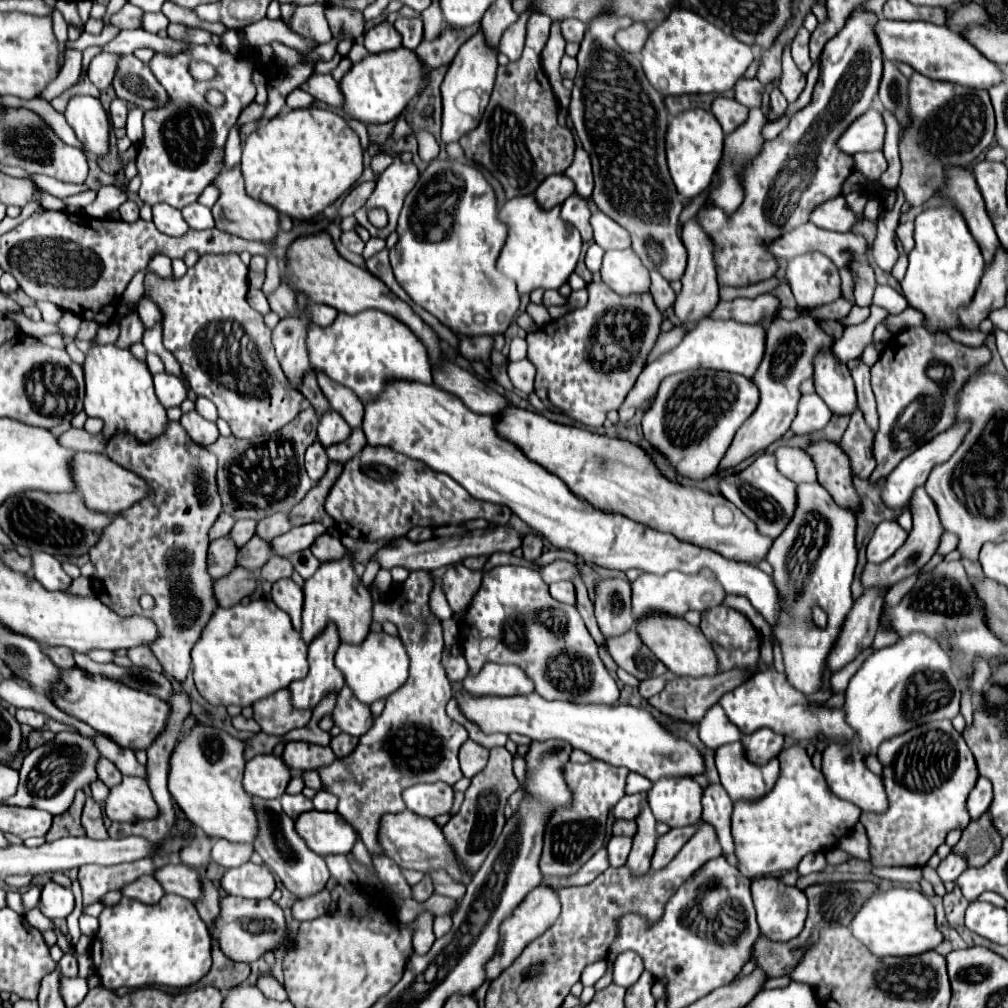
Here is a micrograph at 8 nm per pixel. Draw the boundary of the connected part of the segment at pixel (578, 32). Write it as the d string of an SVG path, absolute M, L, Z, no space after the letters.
M563 20L561 22L561 34L567 42L581 42L585 30L587 30L585 22L579 22L579 20Z

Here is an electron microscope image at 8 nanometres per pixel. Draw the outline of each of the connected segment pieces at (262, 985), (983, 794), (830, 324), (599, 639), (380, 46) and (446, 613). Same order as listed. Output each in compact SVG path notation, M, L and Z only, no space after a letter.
M261 976L259 982L257 982L257 988L259 988L267 998L287 1000L287 992L285 992L285 988L283 988L273 976Z
M979 778L967 798L967 812L969 812L971 820L977 820L979 816L983 816L983 812L989 810L991 800L993 800L991 782L987 778Z
M819 321L819 325L827 334L830 336L833 336L834 341L837 341L839 338L841 338L843 334L843 326L837 322L837 321Z
M575 576L575 580L571 580L571 582L573 582L575 594L577 594L575 606L577 606L579 614L581 614L581 618L585 620L587 630L591 632L591 636L595 638L597 644L605 644L605 636L601 634L601 630L599 630L599 626L597 626L597 622L595 622L595 616L593 616L593 602L591 602L589 596L587 596L587 588L585 588L583 580L581 580L579 576Z
M381 22L377 26L373 26L371 30L365 32L365 48L371 54L379 54L379 52L389 52L389 50L397 50L401 48L401 36L399 32L393 28L393 24L389 22Z
M437 578L437 584L435 584L433 592L431 592L431 612L433 612L435 616L439 616L439 620L449 620L449 618L453 616L449 604L447 604L447 600L445 600L445 594L443 594L443 590L441 590L441 580L439 580L439 578Z

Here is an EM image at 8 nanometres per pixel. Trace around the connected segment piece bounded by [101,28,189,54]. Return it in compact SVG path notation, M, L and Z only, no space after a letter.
M133 28L133 30L121 30L119 36L115 36L111 42L107 42L105 46L101 46L103 52L111 52L111 54L133 54L137 48L153 48L157 52L183 52L189 44L179 44L171 38L159 38L157 34L149 34L141 28Z

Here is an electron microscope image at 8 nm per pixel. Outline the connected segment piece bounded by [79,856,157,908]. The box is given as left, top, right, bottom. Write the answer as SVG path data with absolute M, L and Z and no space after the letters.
M143 858L131 864L119 864L119 866L81 866L79 868L79 882L83 888L83 906L91 906L99 902L107 892L121 890L129 882L135 882L137 878L145 874L155 874L155 862L151 858Z

